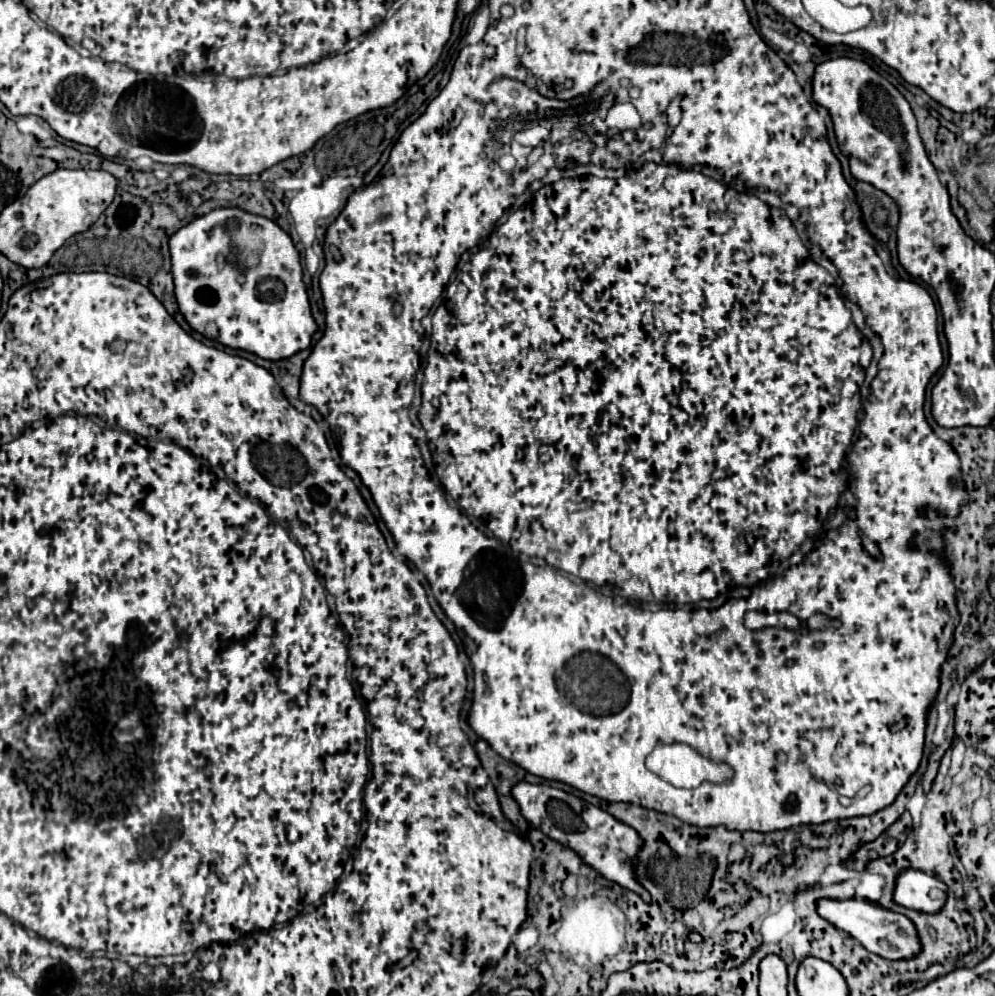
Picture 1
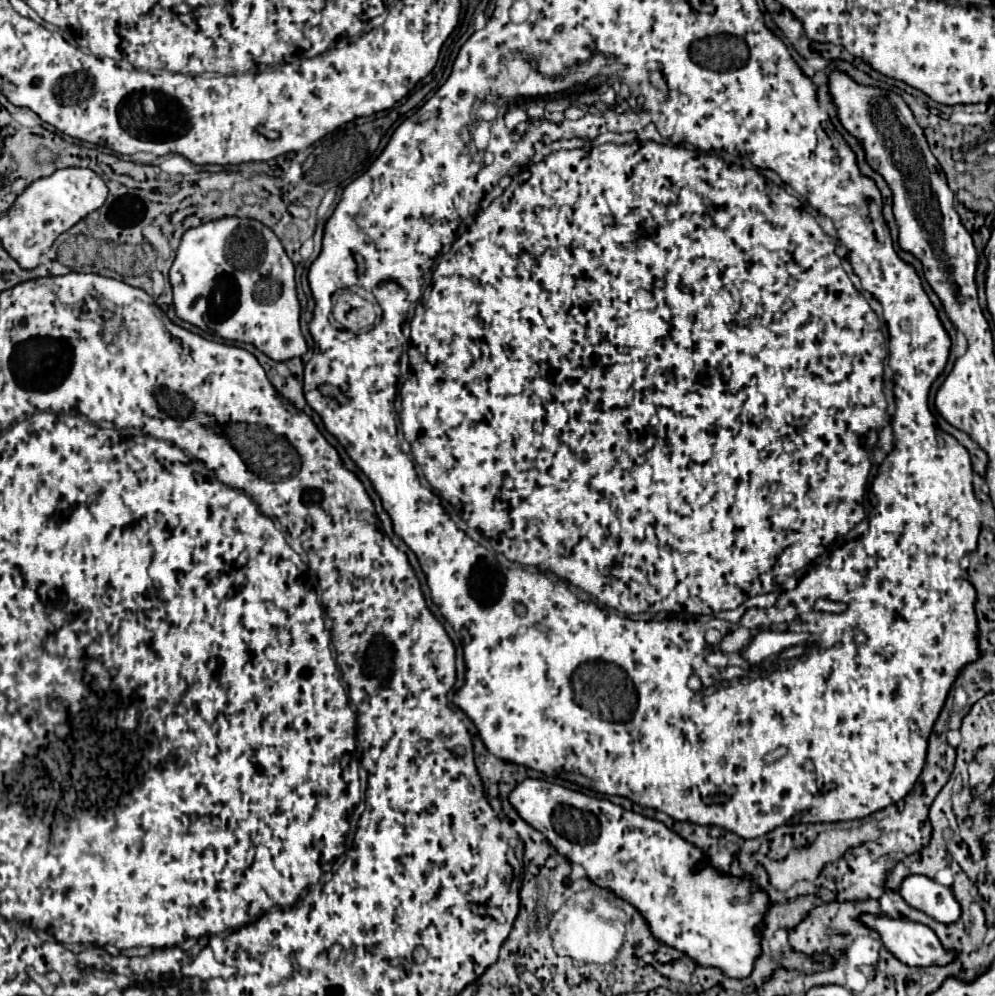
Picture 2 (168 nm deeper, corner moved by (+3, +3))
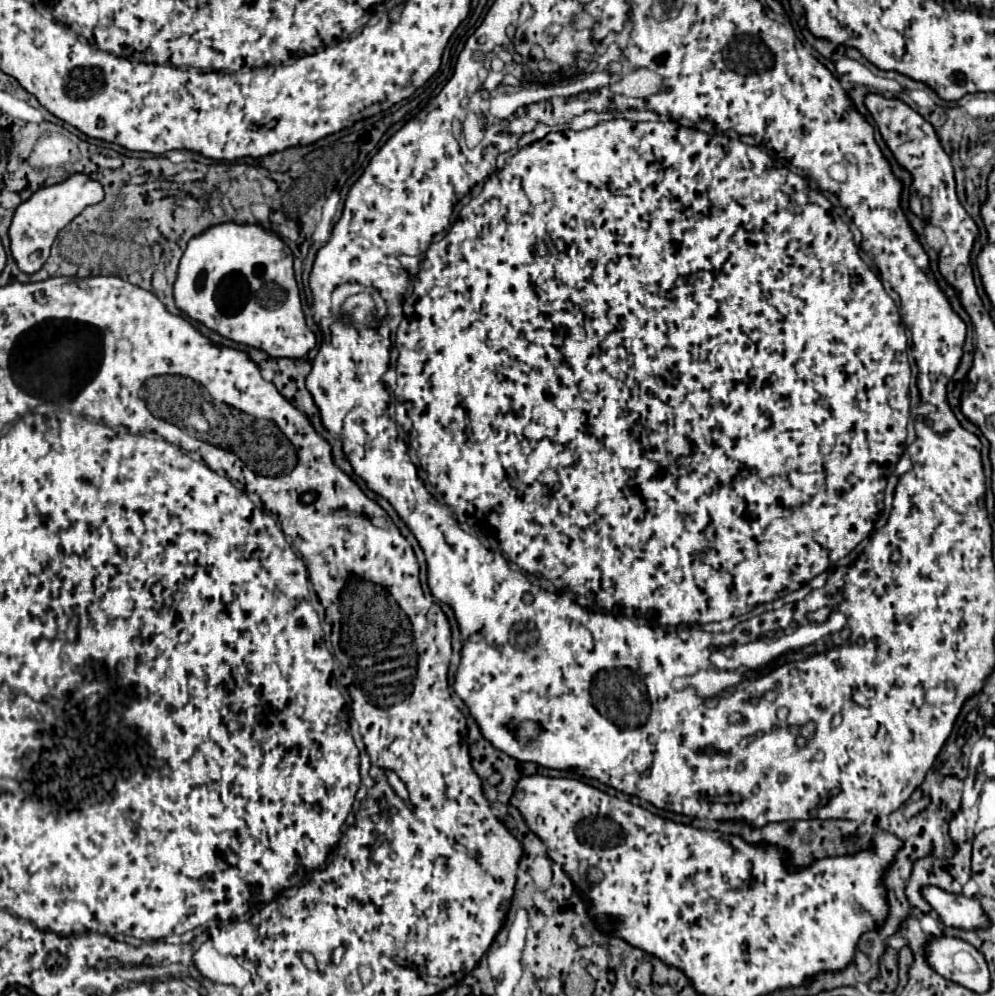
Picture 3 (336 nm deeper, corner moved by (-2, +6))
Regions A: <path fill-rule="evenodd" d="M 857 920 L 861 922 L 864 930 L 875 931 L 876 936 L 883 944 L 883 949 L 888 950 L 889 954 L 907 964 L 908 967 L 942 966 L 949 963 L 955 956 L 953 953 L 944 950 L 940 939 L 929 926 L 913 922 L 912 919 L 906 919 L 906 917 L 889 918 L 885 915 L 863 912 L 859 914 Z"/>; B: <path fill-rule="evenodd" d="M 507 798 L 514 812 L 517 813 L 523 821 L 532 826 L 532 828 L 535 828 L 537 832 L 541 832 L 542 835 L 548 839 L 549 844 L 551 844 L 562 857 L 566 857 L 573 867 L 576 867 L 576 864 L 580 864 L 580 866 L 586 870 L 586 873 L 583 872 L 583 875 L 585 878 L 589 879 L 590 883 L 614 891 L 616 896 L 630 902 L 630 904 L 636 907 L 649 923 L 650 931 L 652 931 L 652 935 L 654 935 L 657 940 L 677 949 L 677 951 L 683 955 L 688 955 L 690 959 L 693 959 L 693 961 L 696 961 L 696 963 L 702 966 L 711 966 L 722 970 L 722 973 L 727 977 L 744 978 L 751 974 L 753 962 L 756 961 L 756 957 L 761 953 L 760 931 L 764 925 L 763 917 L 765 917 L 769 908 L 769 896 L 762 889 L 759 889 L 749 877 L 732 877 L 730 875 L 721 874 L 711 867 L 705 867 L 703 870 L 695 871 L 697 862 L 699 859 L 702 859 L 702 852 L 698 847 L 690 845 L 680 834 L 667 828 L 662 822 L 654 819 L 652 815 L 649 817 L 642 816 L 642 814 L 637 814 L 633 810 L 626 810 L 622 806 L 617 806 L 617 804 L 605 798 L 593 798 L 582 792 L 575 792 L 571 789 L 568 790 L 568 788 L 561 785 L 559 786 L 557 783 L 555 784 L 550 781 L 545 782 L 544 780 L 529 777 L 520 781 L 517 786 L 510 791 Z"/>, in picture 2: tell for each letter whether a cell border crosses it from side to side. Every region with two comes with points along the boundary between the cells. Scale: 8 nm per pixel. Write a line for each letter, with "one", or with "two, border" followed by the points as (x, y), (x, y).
A: one
B: one

